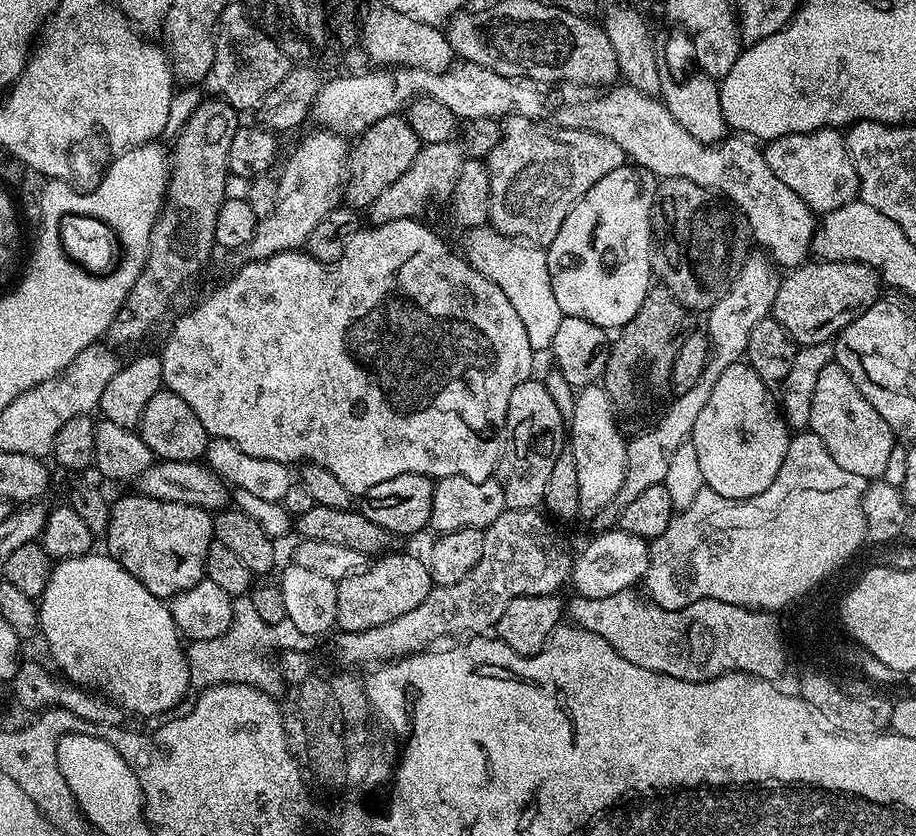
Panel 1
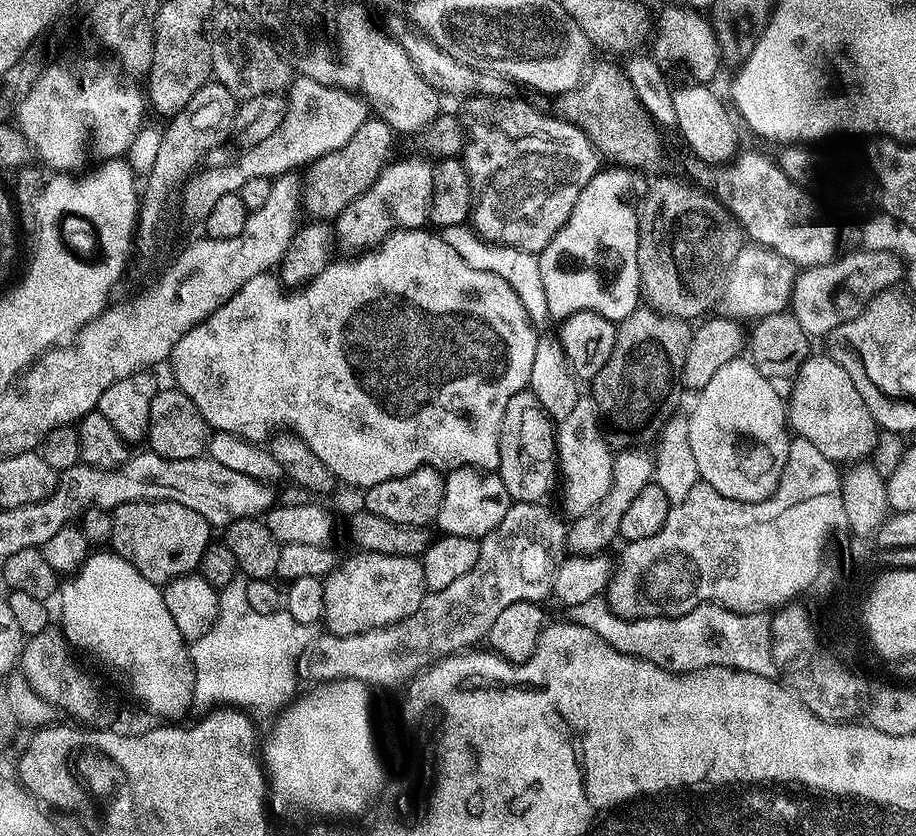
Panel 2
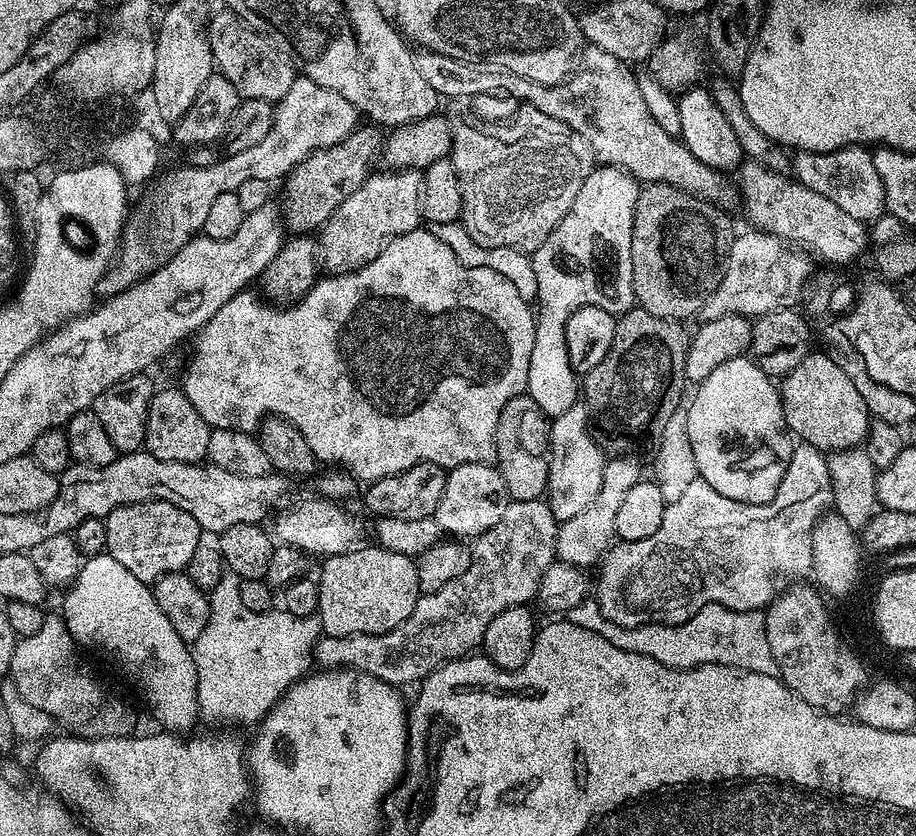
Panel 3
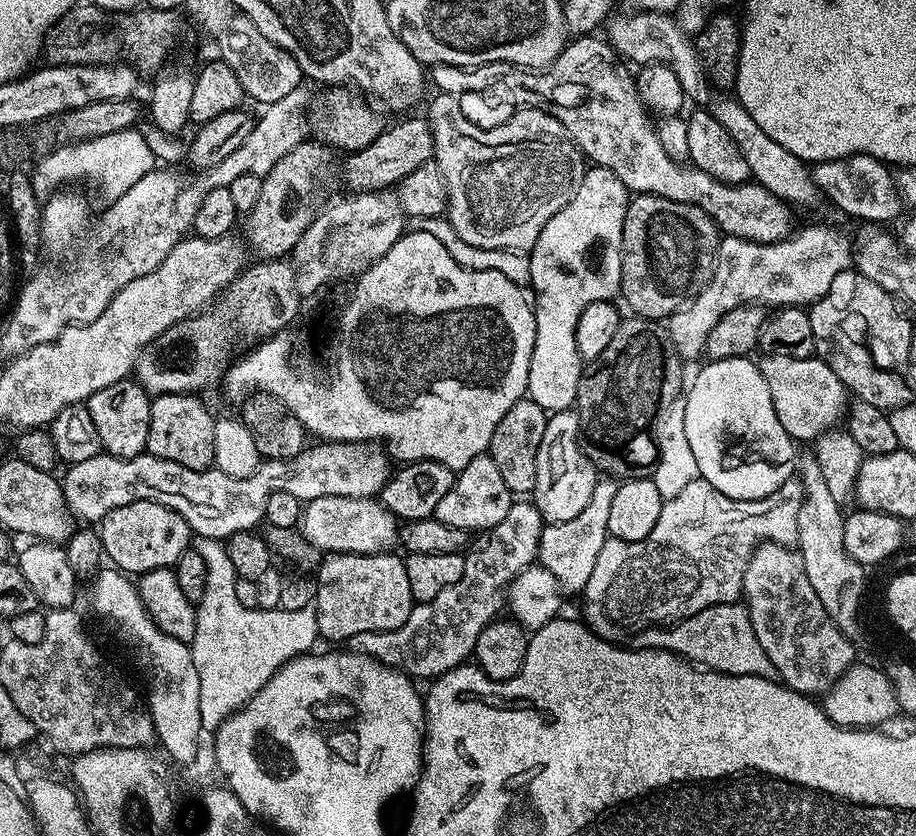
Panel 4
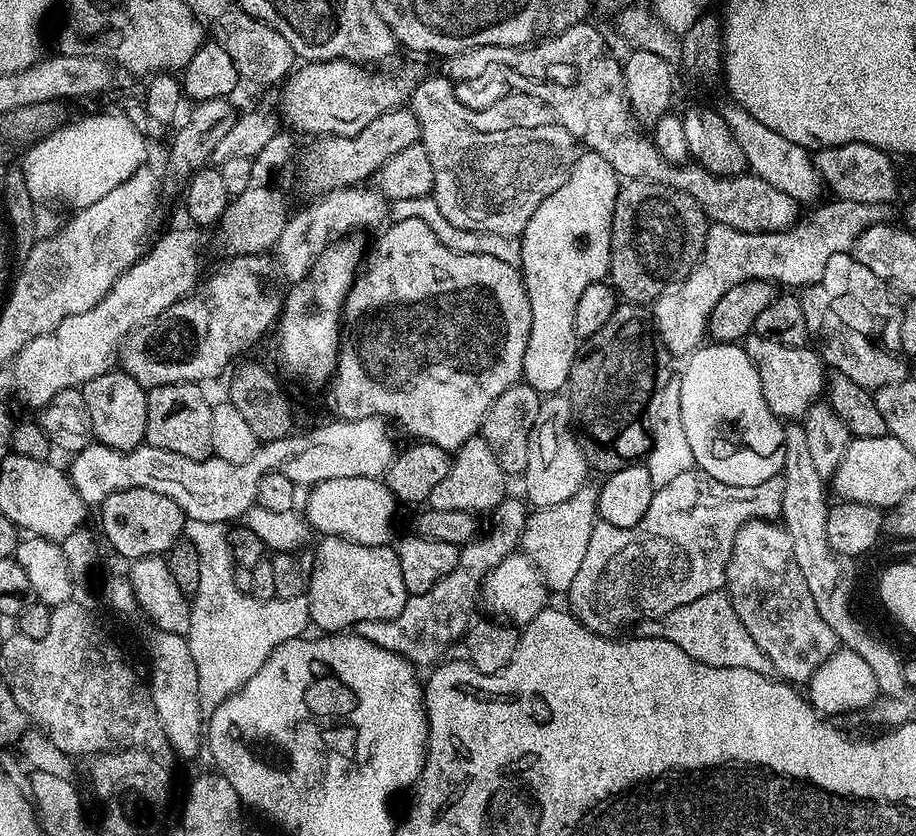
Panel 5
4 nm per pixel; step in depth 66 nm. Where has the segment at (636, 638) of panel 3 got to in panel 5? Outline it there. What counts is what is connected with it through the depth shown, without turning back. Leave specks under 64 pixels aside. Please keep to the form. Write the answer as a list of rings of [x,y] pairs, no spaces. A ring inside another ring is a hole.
[[[713,594],[698,598],[695,606],[683,609],[680,618],[680,628],[684,633],[678,636],[679,643],[709,670],[735,670],[740,674],[767,678],[773,675],[772,663],[762,654],[758,642],[746,634],[746,626],[742,626],[738,614],[734,614],[727,595]]]

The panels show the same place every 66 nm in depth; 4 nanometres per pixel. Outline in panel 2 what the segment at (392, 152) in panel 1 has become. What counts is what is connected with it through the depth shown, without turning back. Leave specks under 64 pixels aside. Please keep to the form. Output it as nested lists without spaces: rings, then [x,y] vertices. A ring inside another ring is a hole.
[[[369,118],[362,122],[357,132],[341,149],[319,157],[311,163],[310,176],[306,178],[306,212],[317,221],[332,222],[339,217],[350,202],[354,202],[384,173],[393,159],[392,139],[394,133],[387,122],[379,118]]]

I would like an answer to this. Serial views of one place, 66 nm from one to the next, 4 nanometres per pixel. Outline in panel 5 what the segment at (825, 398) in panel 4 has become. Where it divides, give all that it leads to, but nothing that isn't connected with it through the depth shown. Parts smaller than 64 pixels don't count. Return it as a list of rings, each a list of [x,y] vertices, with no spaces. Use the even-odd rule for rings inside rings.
[[[759,334],[745,336],[742,347],[752,365],[758,370],[766,406],[770,406],[770,410],[775,416],[781,418],[803,417],[808,407],[821,399],[826,388],[826,368],[821,357],[817,353],[815,356],[811,352],[811,347],[786,348],[777,340]]]

